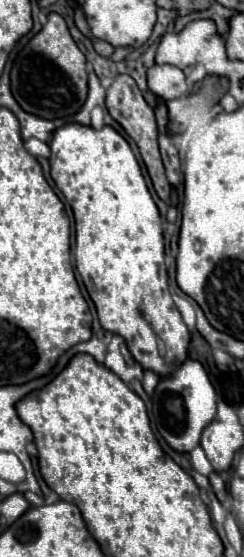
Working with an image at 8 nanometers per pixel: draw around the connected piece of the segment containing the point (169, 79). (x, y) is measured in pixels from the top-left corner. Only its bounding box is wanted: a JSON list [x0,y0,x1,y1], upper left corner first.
[148,65,188,101]

